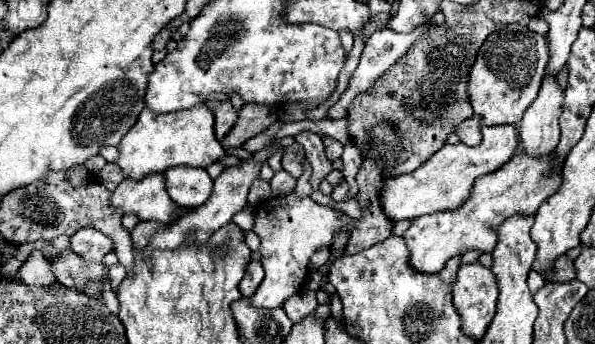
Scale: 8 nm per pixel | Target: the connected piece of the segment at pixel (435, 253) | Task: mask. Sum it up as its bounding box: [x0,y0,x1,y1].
[405,154,559,274]

